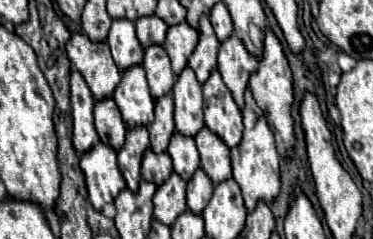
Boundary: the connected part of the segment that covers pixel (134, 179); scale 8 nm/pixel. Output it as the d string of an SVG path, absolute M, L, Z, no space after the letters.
M136 127L128 129L126 133L126 143L118 151L118 167L126 179L126 185L130 191L138 191L138 185L142 181L140 177L140 163L144 151L150 147L148 139L148 129L146 127Z

